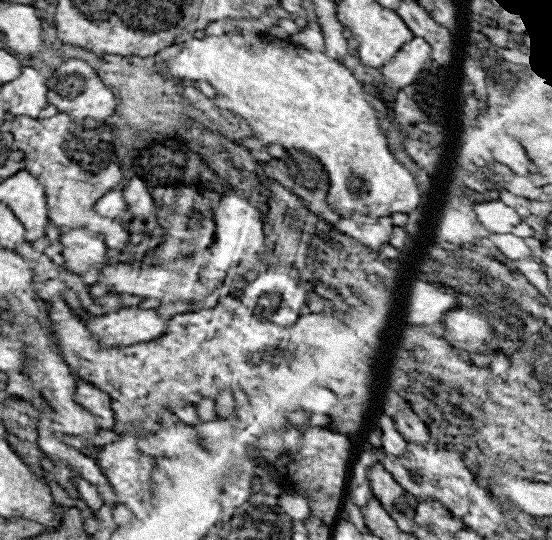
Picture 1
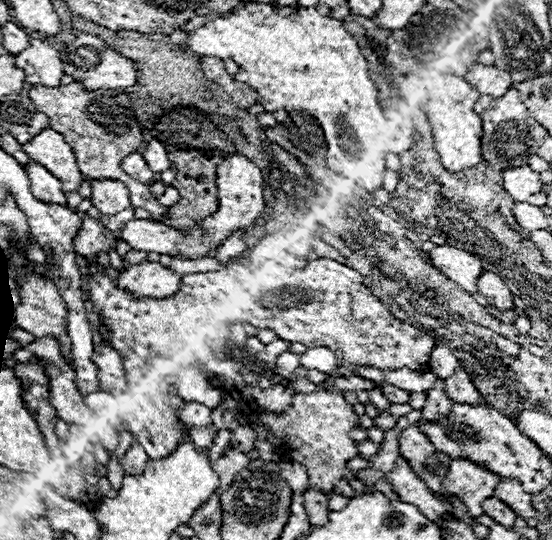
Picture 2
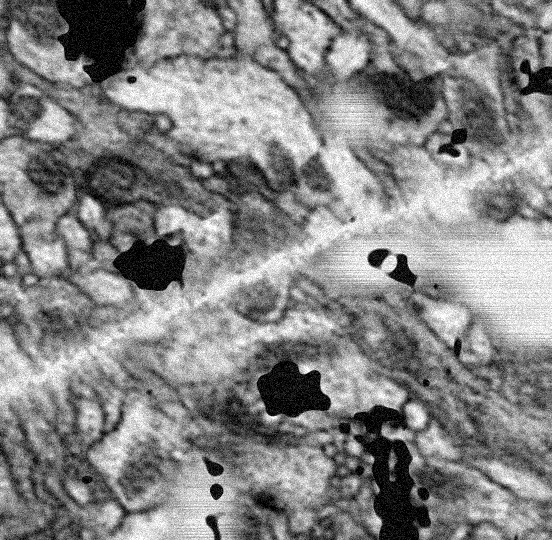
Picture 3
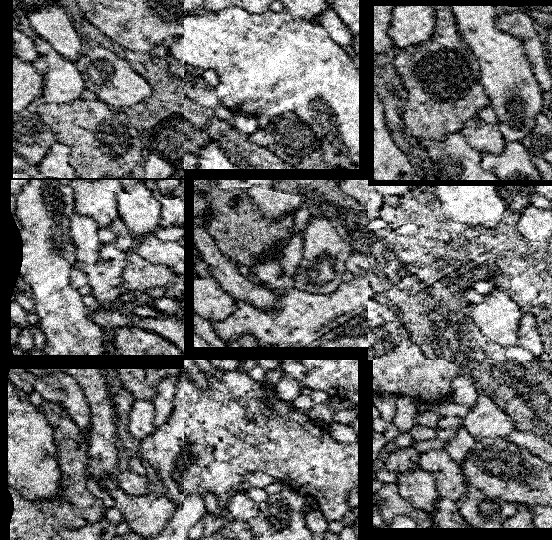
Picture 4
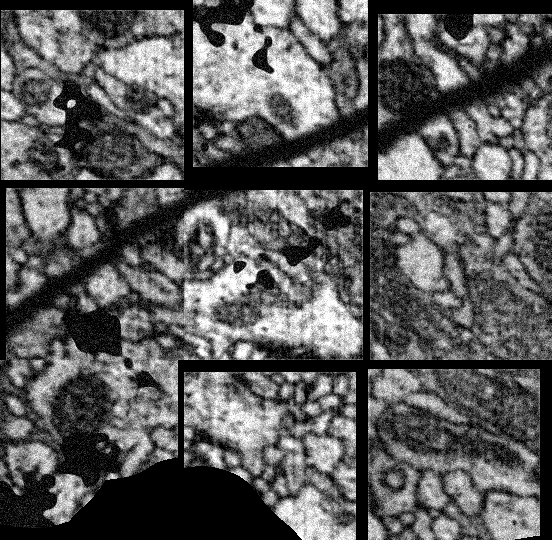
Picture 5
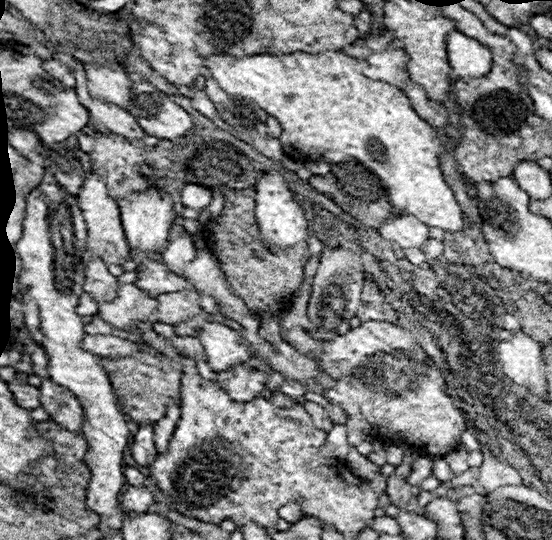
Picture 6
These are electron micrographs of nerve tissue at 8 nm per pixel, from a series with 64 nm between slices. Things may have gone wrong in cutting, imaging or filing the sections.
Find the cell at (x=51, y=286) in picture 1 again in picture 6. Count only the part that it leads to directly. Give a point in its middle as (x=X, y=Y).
(x=182, y=306)

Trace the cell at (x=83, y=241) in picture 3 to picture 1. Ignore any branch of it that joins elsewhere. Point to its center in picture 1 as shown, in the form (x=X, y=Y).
(x=112, y=205)

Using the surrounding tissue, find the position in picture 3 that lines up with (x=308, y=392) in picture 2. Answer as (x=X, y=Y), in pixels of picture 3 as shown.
(x=290, y=446)

